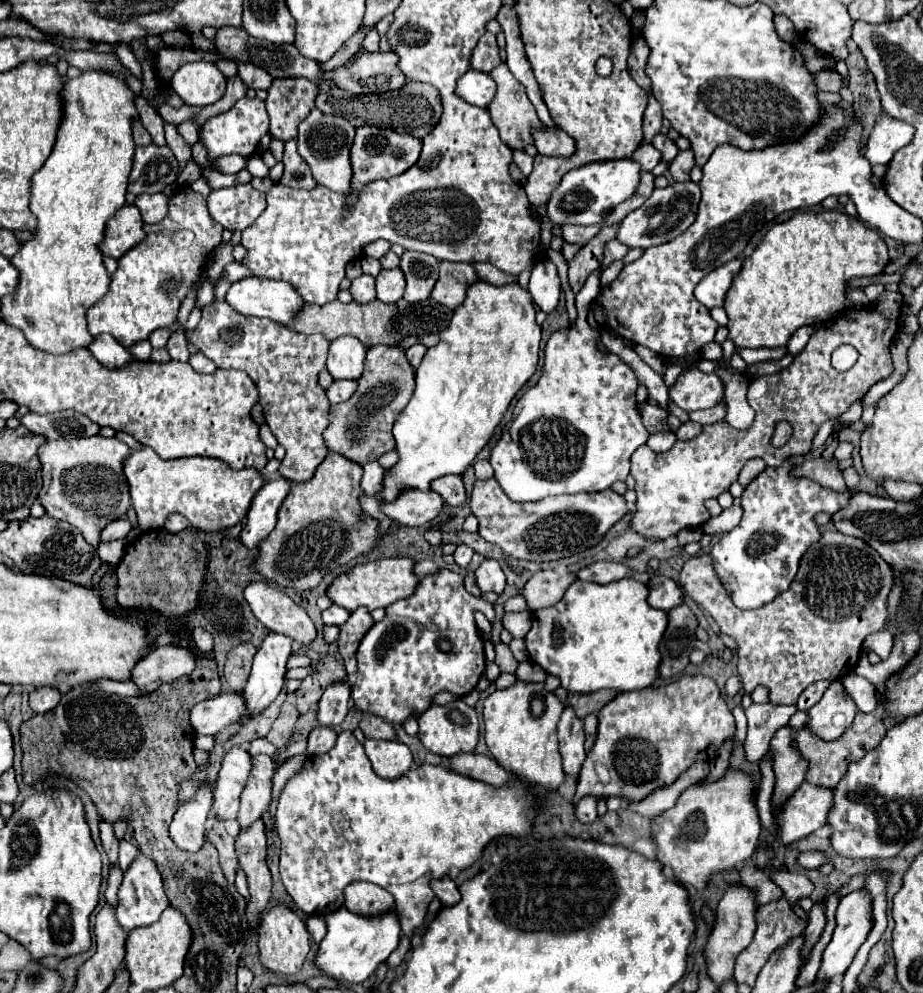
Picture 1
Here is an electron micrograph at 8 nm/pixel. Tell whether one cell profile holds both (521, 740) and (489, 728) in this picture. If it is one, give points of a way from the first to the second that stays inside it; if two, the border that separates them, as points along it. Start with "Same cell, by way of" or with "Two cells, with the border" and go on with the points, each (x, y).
Same cell, by way of (494, 732)

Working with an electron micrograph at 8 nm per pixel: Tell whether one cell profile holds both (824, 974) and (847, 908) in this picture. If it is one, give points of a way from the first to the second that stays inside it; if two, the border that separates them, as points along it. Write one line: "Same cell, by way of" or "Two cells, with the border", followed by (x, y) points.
Same cell, by way of (841, 946), (855, 927)

